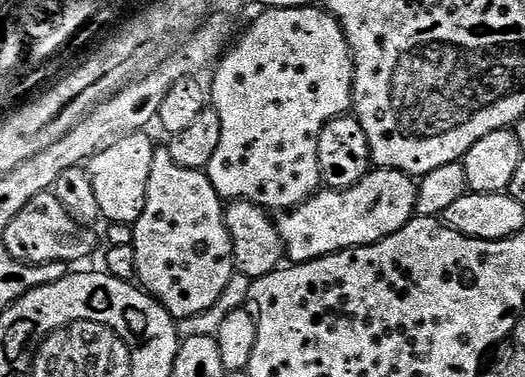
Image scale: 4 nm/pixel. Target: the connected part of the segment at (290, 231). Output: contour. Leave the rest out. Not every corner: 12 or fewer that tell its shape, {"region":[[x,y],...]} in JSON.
{"region":[[376,168],[283,213],[287,259],[305,264],[390,238],[418,184]]}

